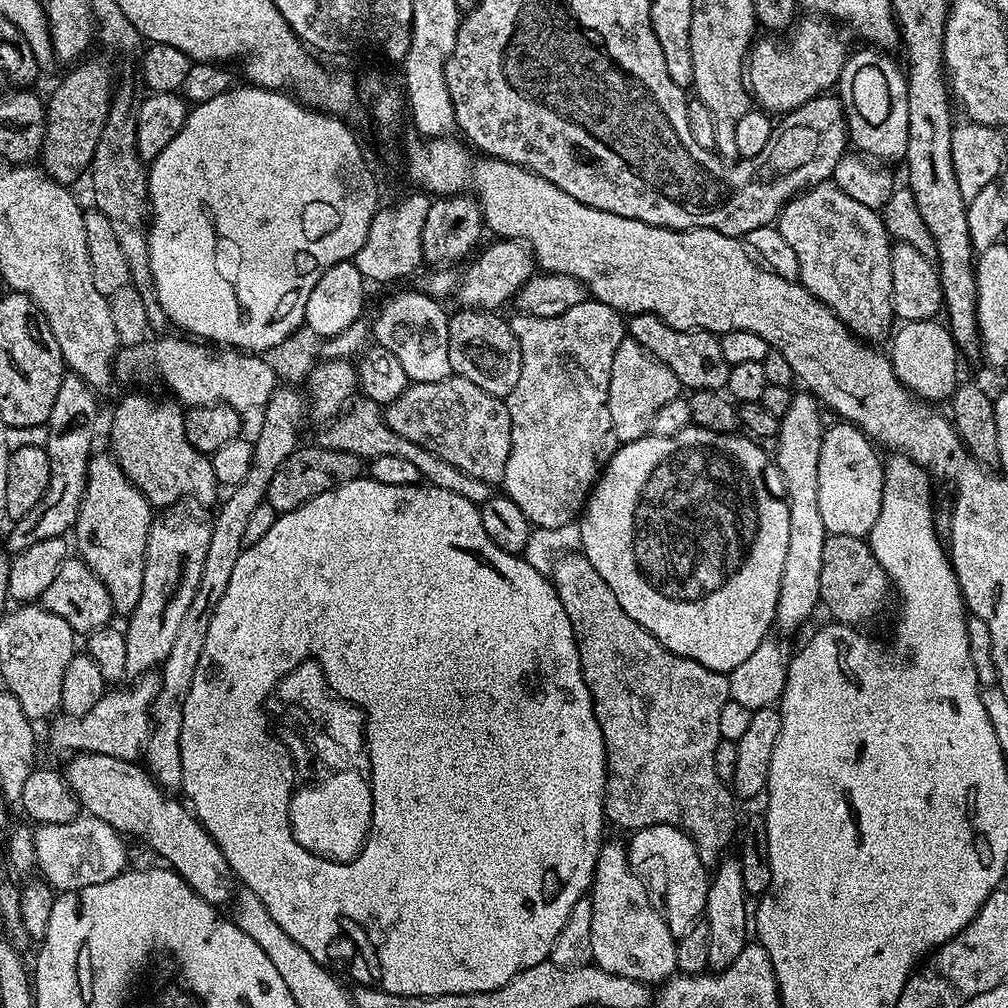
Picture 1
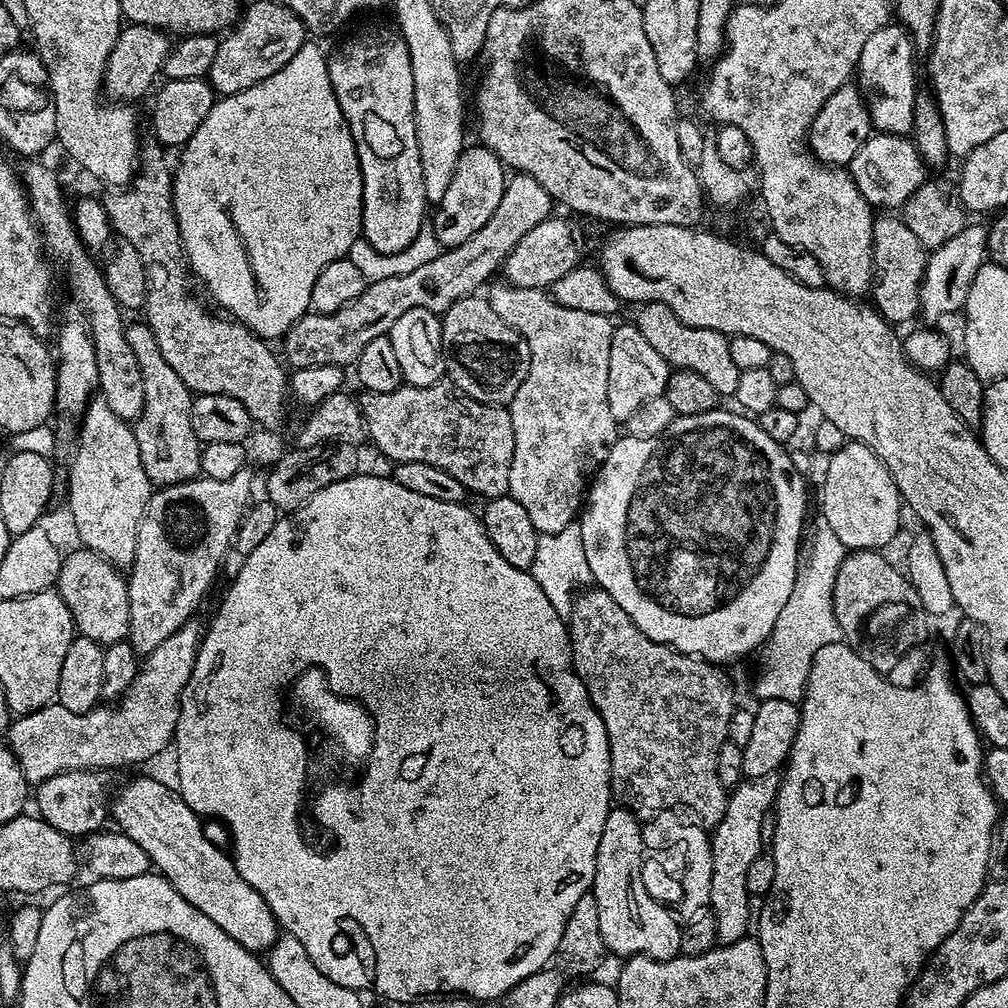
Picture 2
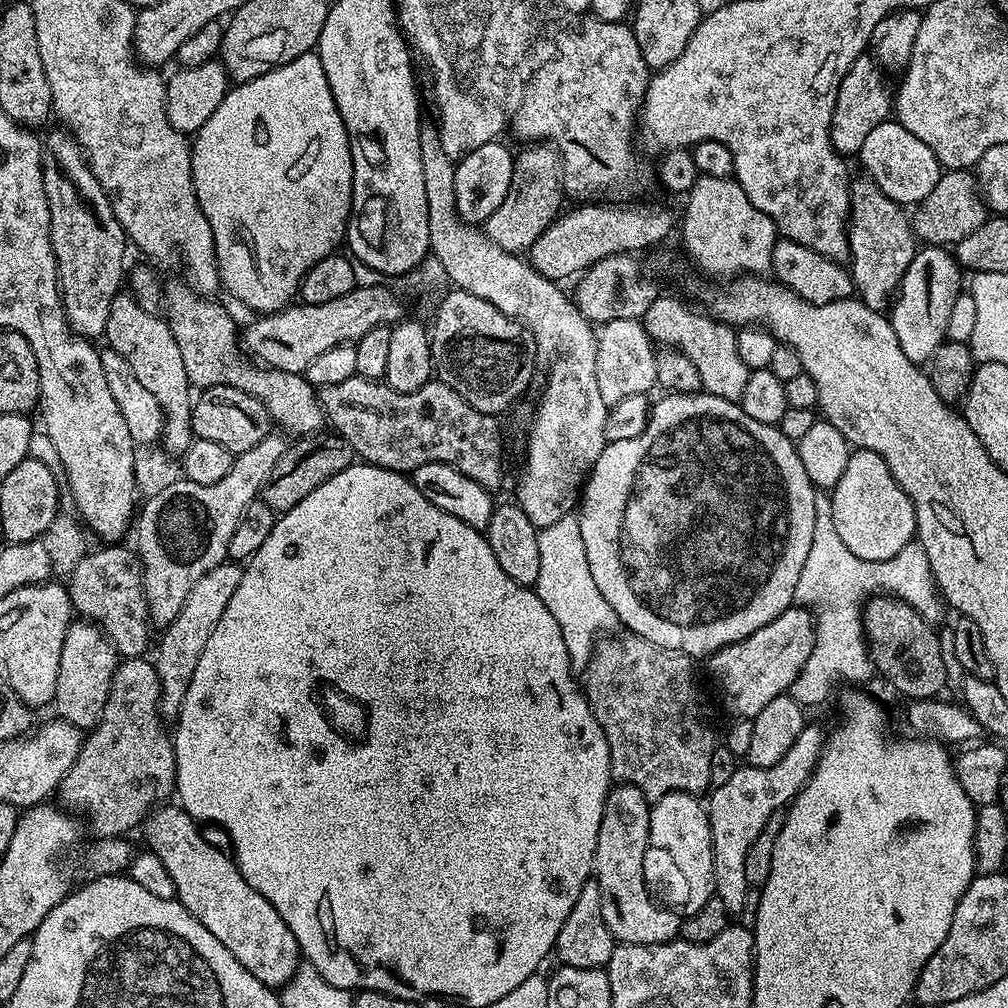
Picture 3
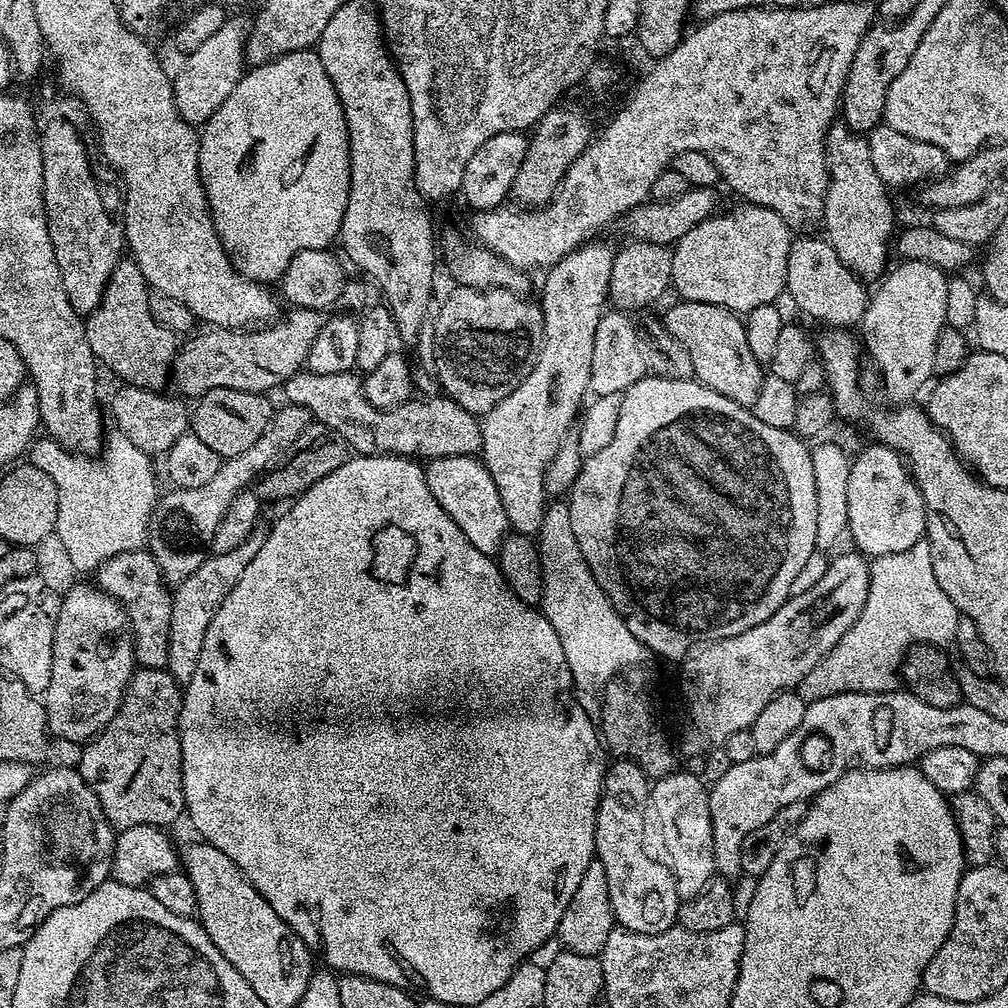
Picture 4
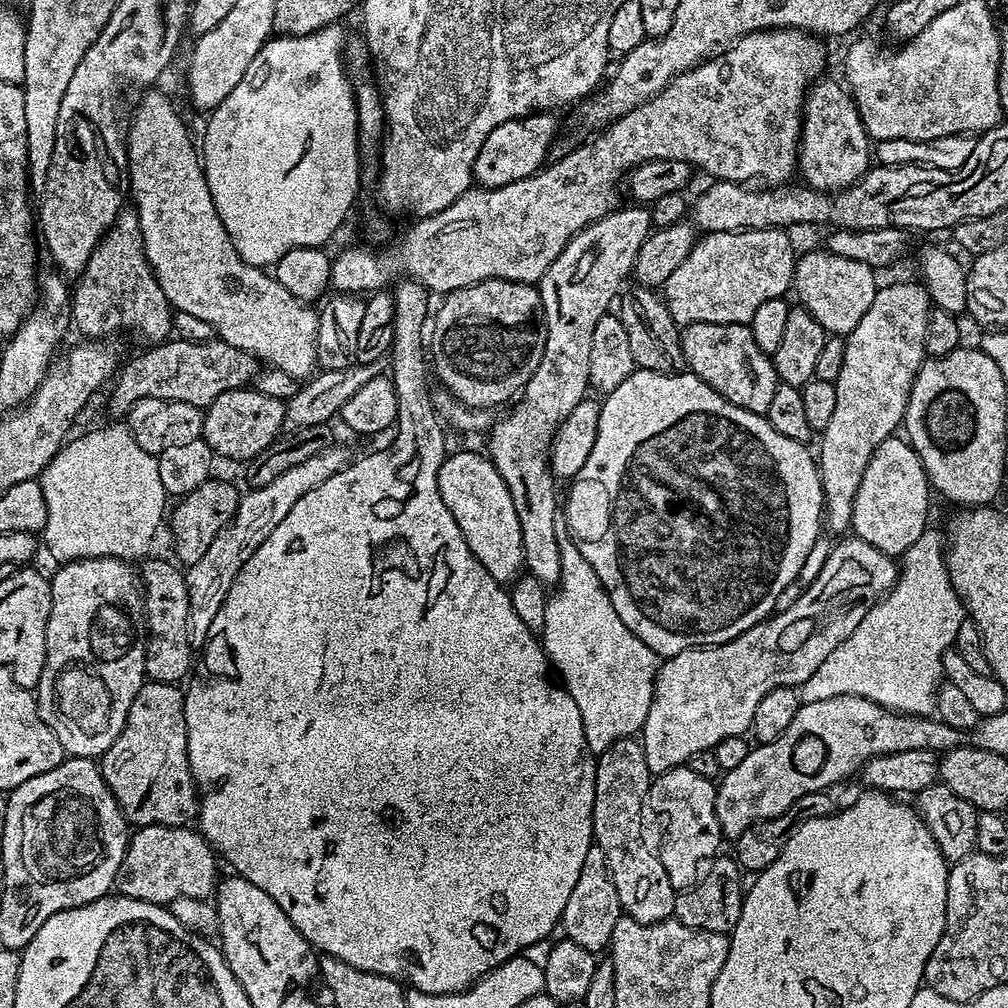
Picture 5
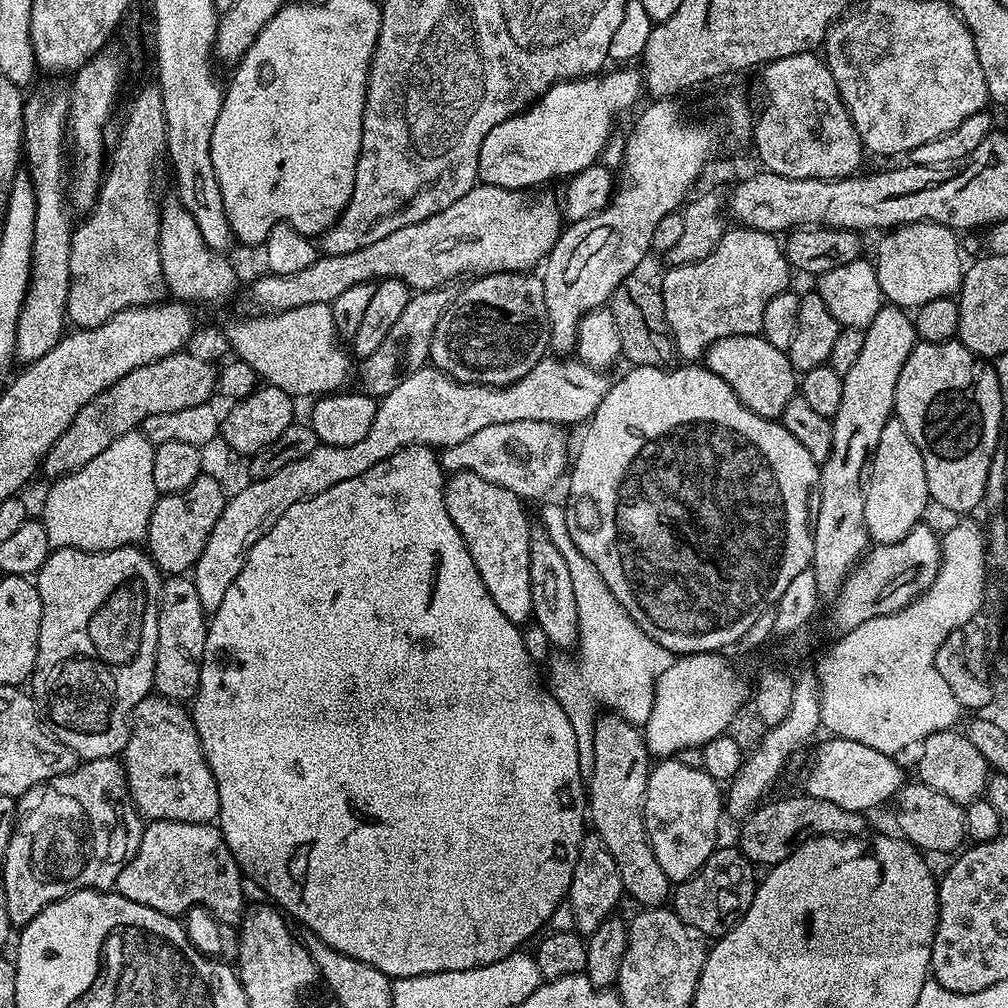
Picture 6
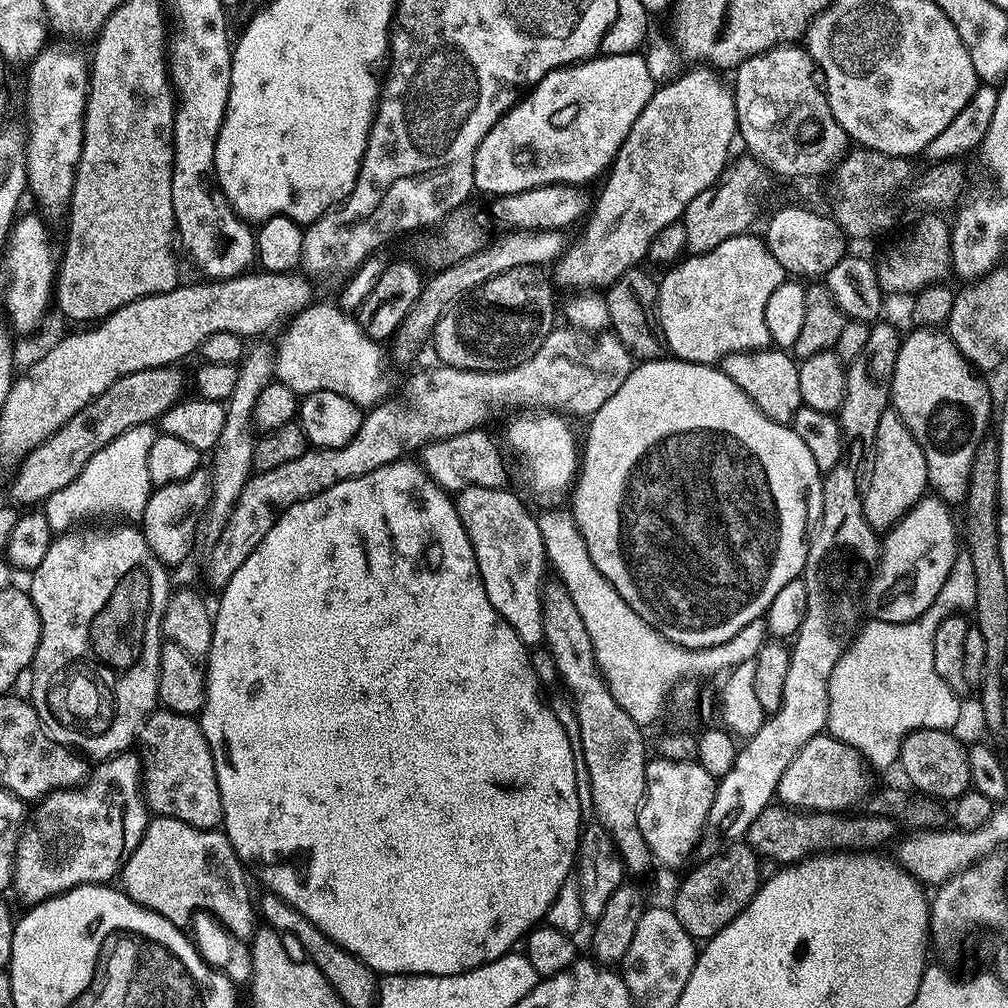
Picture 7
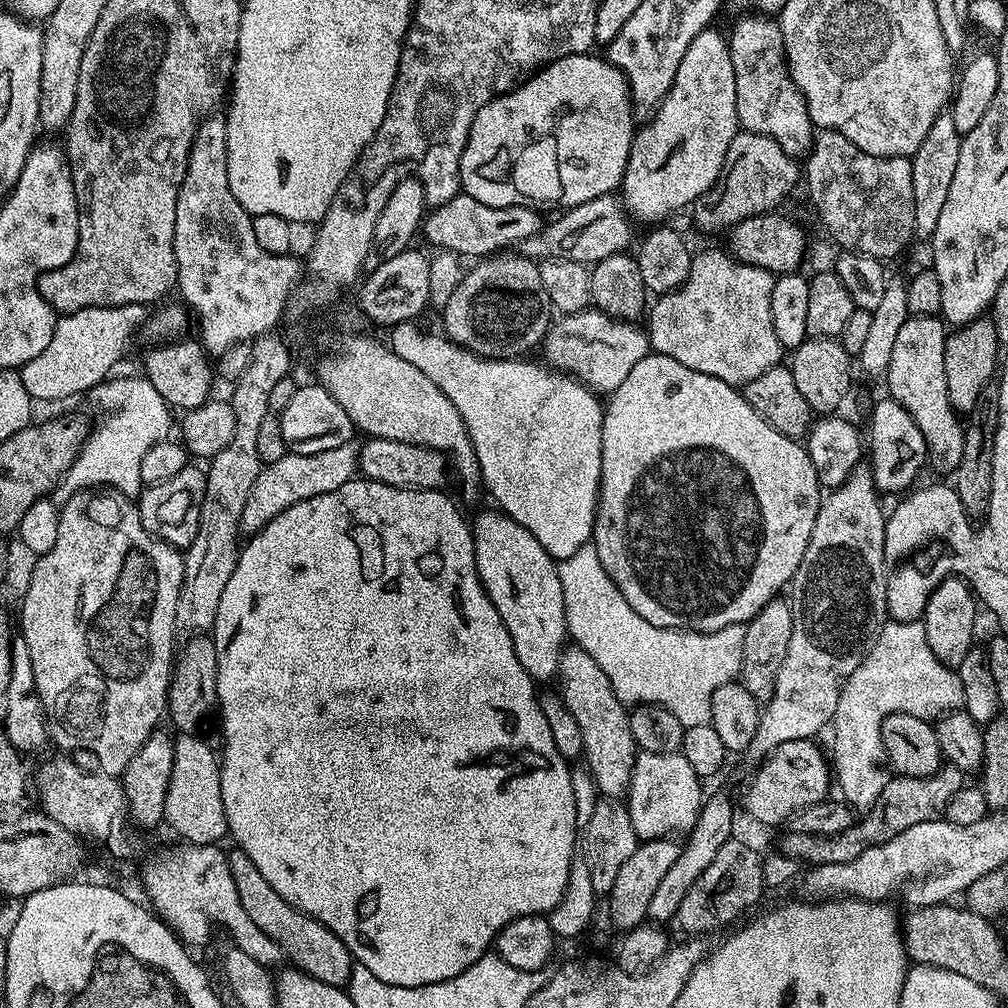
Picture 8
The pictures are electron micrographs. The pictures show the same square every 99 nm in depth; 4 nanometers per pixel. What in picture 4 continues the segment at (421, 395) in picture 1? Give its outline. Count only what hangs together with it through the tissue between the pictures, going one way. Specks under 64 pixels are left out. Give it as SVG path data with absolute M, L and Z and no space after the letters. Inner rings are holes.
M301 370L282 386L284 400L310 410L313 421L346 438L349 449L362 456L424 456L425 461L451 456L476 456L482 446L481 421L446 394L429 400L413 398L397 408L376 408L366 398L361 377L355 371L314 374Z

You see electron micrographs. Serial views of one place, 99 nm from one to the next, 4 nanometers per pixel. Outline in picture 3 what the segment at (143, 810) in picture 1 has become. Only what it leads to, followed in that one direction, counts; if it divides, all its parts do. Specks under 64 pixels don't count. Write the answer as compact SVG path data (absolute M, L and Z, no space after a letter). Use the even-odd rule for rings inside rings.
M160 806L149 812L142 829L148 839L147 847L162 858L162 866L166 866L166 874L170 874L174 882L175 899L194 914L194 918L198 918L198 922L202 922L202 926L206 926L206 930L210 930L258 982L273 990L282 989L302 963L300 947L290 926L286 926L278 910L246 882L235 859L227 851L219 852L196 829L199 828L197 821L188 812L179 806L168 807Z

